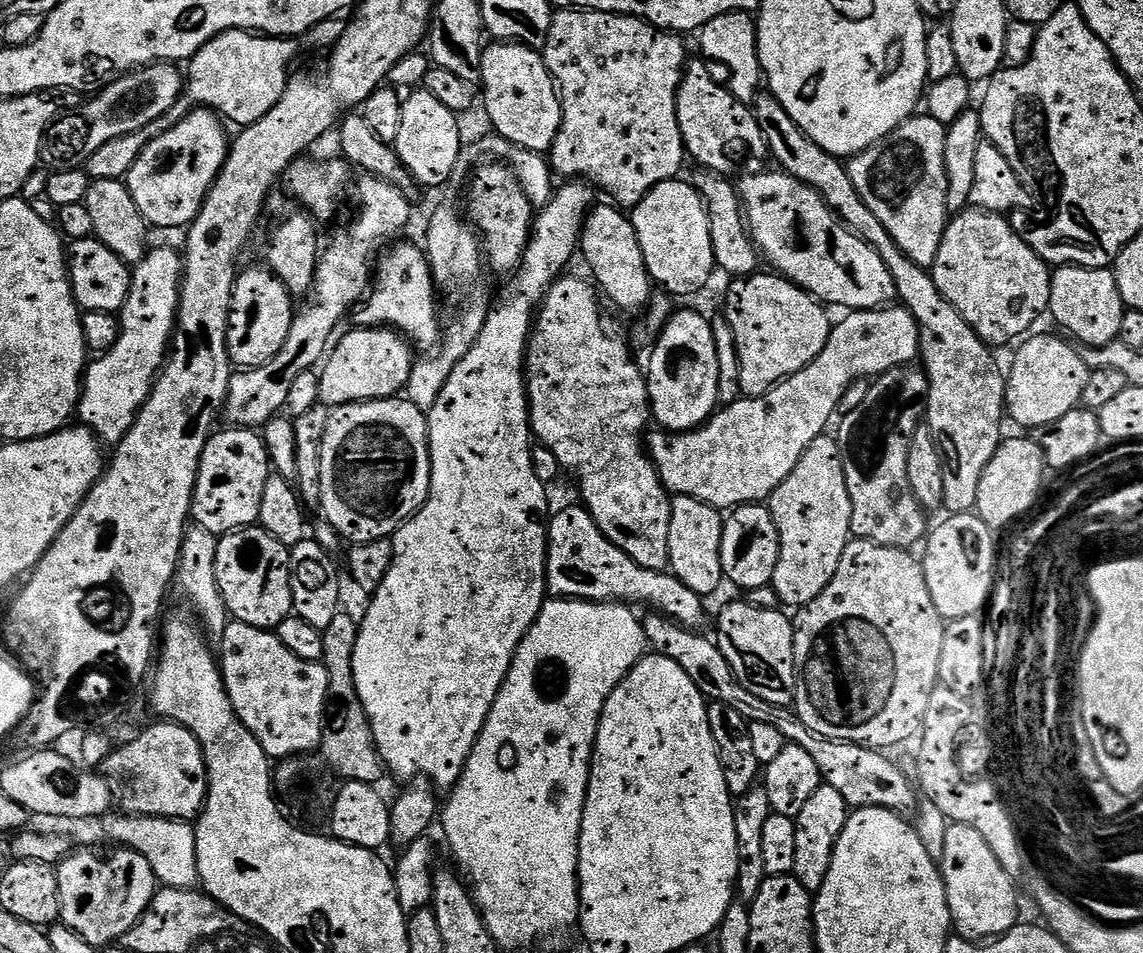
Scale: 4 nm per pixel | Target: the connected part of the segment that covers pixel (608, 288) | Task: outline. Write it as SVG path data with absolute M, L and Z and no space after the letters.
M605 205L593 207L585 217L580 232L579 255L584 255L599 291L607 299L609 296L624 312L643 313L654 295L654 281L648 274L637 231L621 209Z

